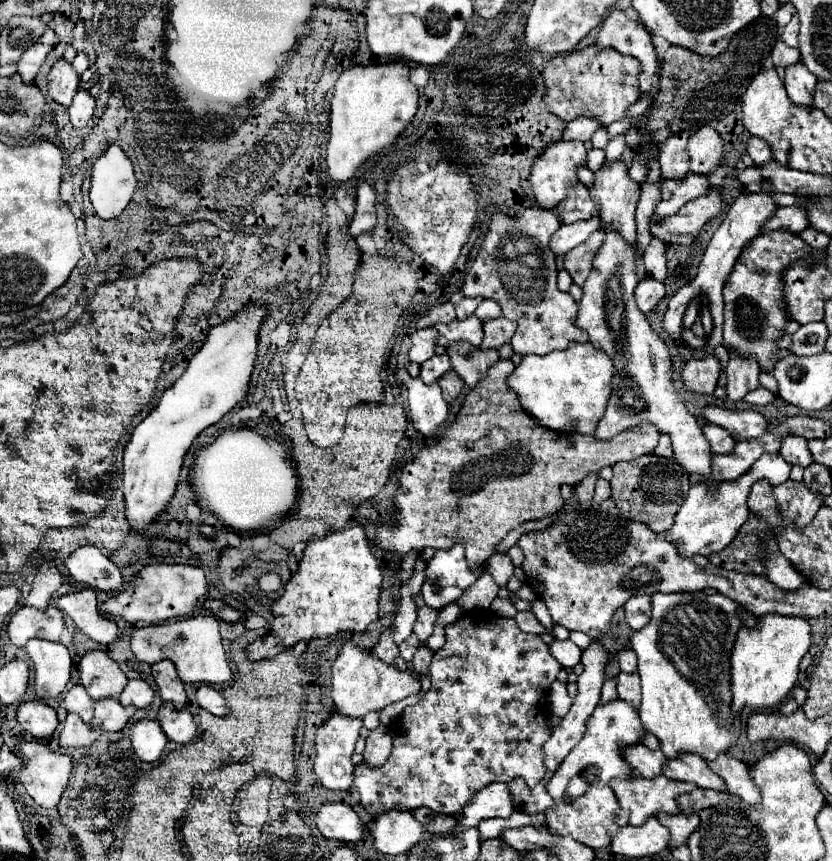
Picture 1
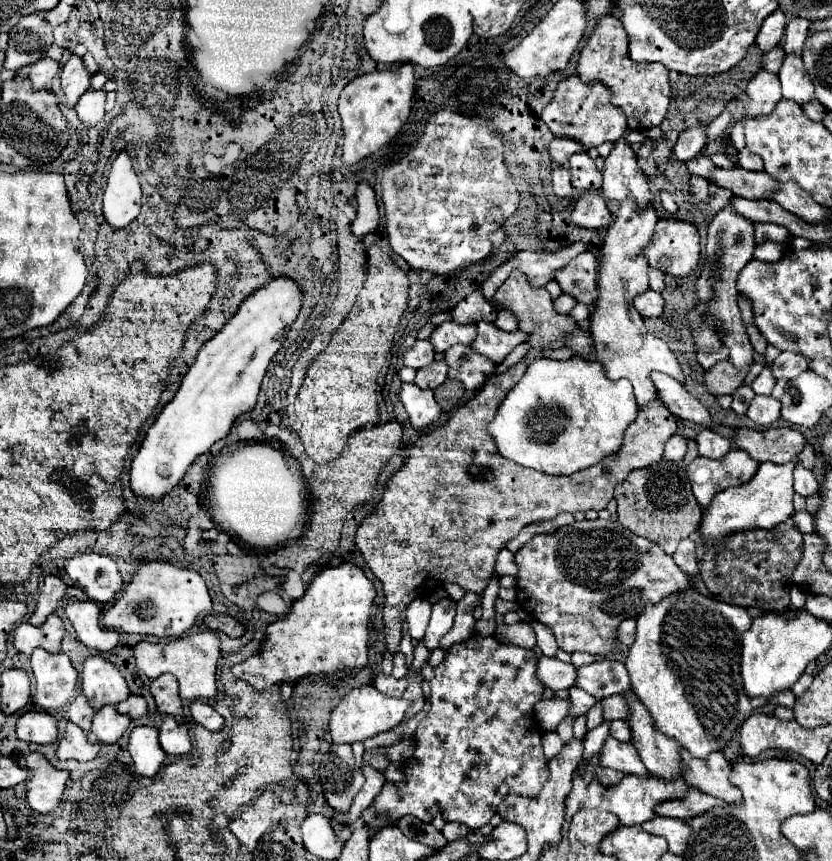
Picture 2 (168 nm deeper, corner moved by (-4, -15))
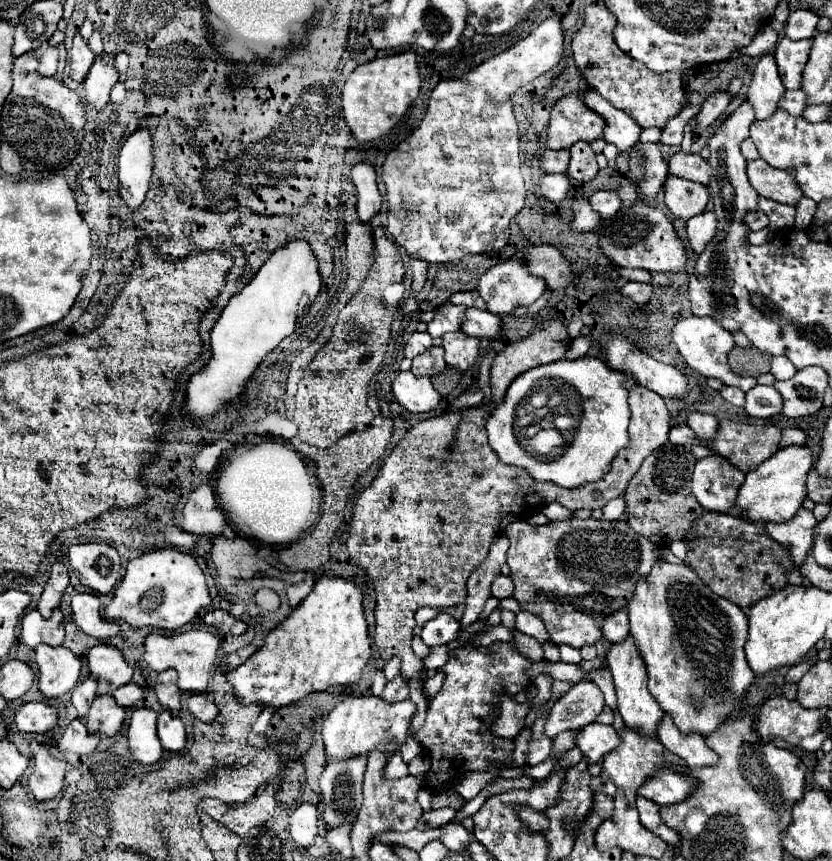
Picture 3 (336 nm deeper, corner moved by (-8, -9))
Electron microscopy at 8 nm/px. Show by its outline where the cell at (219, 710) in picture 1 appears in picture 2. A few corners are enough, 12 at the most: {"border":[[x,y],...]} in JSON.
{"border":[[203,701],[189,705],[191,717],[209,731],[223,727],[223,717]]}

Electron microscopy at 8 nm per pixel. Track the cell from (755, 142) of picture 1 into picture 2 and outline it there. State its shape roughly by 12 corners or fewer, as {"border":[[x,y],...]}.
{"border":[[743,149],[739,151],[739,167],[763,171],[763,159]]}

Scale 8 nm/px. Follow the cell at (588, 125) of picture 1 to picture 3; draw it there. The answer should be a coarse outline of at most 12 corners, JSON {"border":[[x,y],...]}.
{"border":[[545,149],[541,169],[545,173],[565,173],[569,151]]}

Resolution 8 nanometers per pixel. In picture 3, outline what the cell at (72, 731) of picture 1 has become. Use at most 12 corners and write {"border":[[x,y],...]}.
{"border":[[73,719],[59,741],[59,751],[91,755],[101,741]]}

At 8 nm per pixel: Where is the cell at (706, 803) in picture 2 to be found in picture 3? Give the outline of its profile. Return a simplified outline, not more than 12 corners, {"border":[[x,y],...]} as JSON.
{"border":[[661,771],[639,795],[663,807],[685,801],[699,781]]}

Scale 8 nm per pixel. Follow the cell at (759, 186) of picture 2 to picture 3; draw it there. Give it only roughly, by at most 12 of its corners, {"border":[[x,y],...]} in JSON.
{"border":[[677,153],[669,159],[669,173],[711,181],[711,165],[701,155]]}

